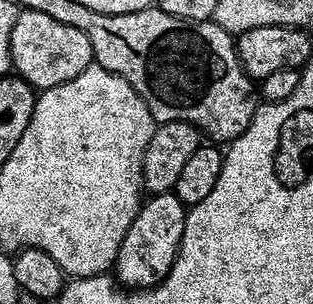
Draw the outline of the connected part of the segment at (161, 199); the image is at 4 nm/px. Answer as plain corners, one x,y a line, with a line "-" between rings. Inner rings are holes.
172,191
153,195
141,206
116,254
114,275
125,288
155,287
170,273
184,232
184,202

